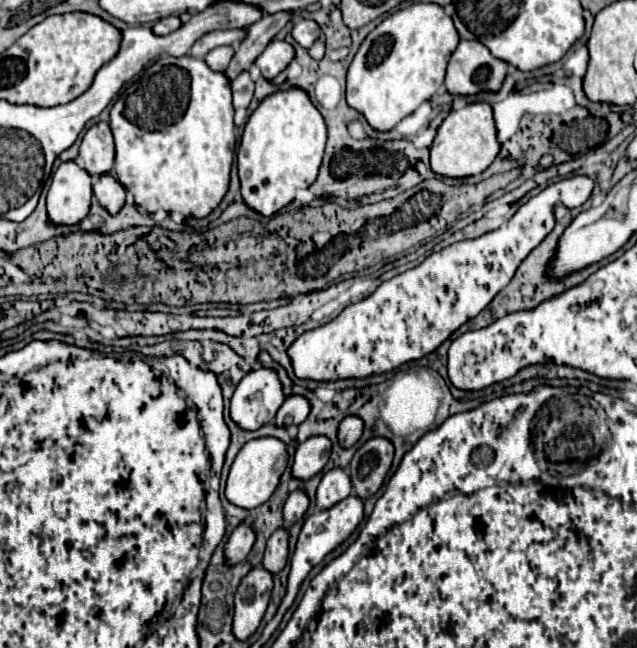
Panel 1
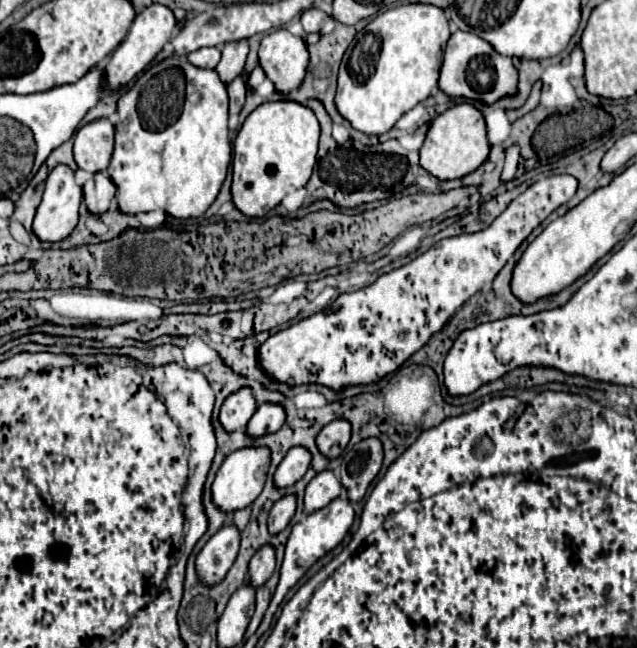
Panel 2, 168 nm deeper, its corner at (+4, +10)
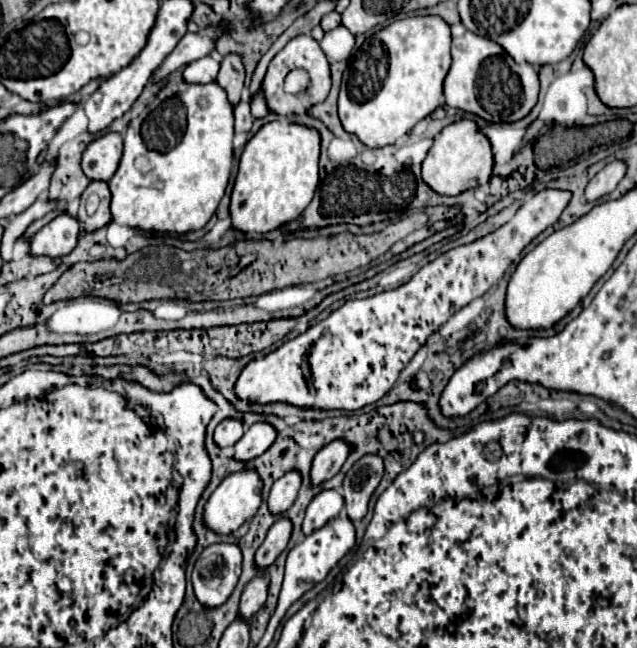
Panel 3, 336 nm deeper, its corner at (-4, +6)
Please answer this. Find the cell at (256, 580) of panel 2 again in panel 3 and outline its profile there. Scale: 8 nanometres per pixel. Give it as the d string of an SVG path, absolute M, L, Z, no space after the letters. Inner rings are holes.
M255 577L243 591L239 601L239 619L249 621L265 603L267 599L267 581L263 577Z

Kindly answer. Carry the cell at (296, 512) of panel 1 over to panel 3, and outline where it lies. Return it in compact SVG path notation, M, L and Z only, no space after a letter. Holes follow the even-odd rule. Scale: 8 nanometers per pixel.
M279 517L273 527L269 529L265 541L261 543L261 547L255 553L255 565L259 569L267 569L269 565L275 563L275 559L279 557L279 553L287 547L291 537L291 521L285 517Z

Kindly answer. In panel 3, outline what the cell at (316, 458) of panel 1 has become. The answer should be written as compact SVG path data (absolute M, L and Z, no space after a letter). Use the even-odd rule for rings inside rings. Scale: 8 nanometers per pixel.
M291 471L291 473L283 475L279 481L275 481L271 487L271 493L267 497L267 505L269 505L271 513L275 513L275 515L285 513L295 503L299 487L301 487L301 475L297 471Z

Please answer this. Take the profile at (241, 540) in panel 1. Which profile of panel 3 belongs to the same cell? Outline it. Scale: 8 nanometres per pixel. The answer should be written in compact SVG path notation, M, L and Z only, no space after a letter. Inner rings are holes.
M217 543L203 549L195 561L191 581L195 597L203 607L219 607L233 593L241 575L241 549Z

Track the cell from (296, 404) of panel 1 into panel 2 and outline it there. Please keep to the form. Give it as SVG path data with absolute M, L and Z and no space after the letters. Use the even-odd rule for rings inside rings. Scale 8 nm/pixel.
M263 403L255 411L255 415L251 417L251 421L247 425L247 433L251 437L261 437L261 435L267 435L267 433L275 433L283 427L285 417L287 417L287 413L281 405Z

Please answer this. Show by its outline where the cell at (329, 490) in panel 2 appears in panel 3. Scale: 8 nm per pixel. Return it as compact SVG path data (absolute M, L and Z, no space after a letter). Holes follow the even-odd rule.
M321 491L307 507L305 513L305 521L303 521L303 535L313 533L315 529L321 529L323 525L327 525L327 521L335 519L341 511L343 511L343 497L335 491Z

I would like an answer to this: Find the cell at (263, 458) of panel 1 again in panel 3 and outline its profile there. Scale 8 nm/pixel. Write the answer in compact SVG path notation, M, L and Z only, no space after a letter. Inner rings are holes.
M241 471L225 477L209 497L203 511L203 525L219 535L235 533L245 521L251 521L261 505L261 479L255 471Z

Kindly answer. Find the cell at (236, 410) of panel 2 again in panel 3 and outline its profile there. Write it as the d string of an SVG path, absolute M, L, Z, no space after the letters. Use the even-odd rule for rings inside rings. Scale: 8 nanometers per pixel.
M225 419L225 421L221 421L215 427L213 441L215 441L215 445L219 445L219 449L225 449L225 447L235 445L241 439L243 431L245 431L245 427L243 427L241 421L237 421L237 419Z

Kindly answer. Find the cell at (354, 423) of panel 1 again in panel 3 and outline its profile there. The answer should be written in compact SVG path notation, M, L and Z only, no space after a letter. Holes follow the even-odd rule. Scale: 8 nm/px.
M341 439L331 441L329 445L325 445L313 459L311 465L311 485L319 485L327 479L331 479L333 475L339 473L341 465L345 463L347 455L349 455L349 445Z

